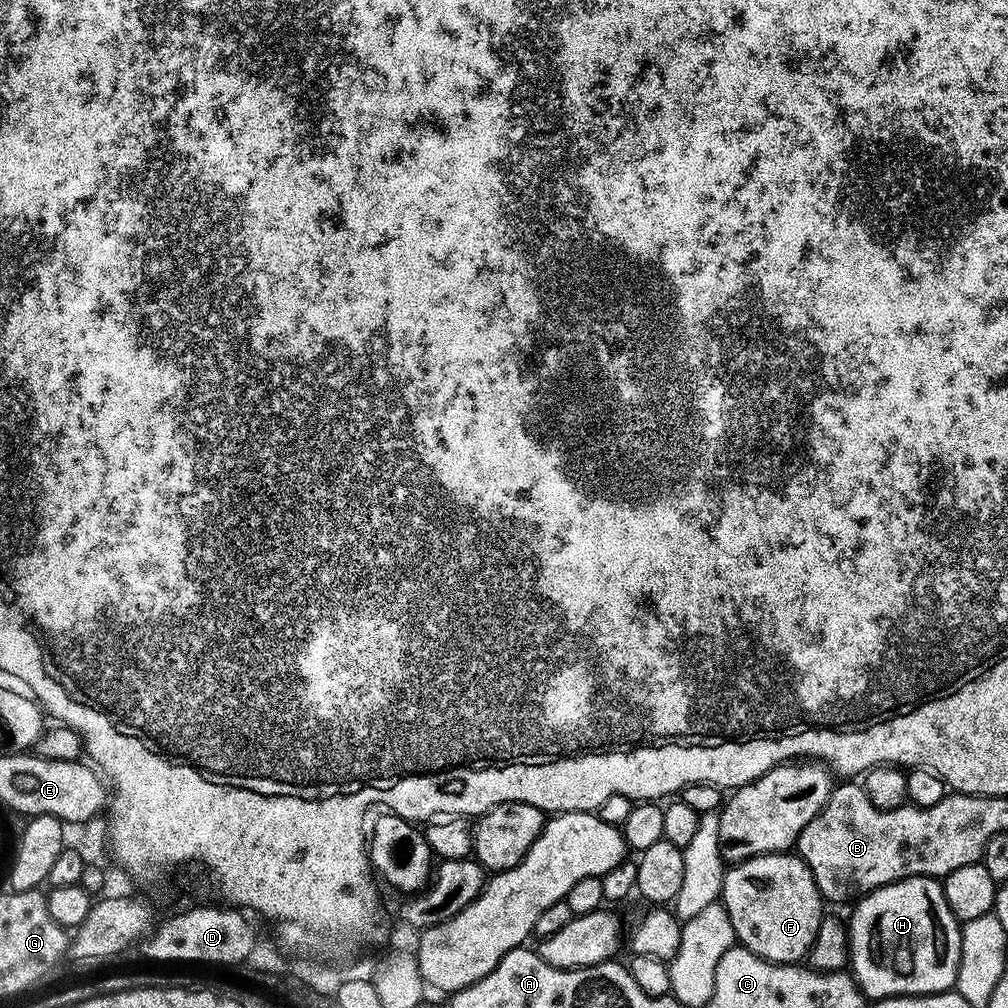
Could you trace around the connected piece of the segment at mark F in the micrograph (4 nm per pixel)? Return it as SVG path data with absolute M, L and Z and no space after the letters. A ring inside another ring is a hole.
M791 851L765 853L733 863L724 873L720 900L737 941L758 958L795 964L807 957L826 915L826 901L810 874L810 866Z

